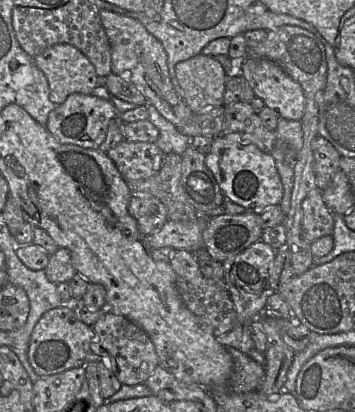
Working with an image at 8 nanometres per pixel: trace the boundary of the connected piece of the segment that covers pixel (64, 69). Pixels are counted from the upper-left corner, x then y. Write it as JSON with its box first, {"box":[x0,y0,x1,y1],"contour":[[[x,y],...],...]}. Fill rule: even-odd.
{"box":[33,45,97,105],"contour":[[[54,45],[33,58],[48,80],[51,102],[57,105],[73,93],[91,95],[97,87],[94,65],[72,45]]]}

